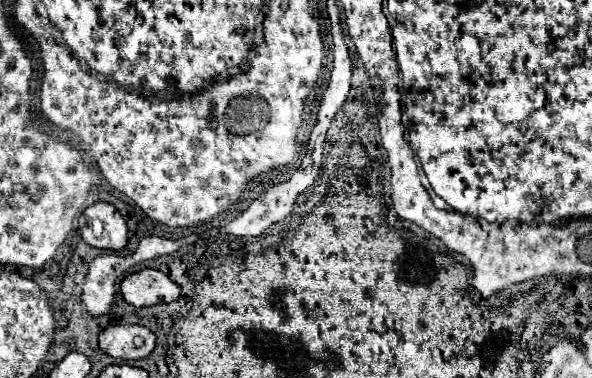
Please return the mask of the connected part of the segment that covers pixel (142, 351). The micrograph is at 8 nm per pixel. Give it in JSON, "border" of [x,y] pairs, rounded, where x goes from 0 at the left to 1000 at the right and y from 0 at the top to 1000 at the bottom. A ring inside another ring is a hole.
{"border":[[[189,860],[169,881],[169,923],[193,950],[243,950],[260,923],[260,881],[243,860]]]}

